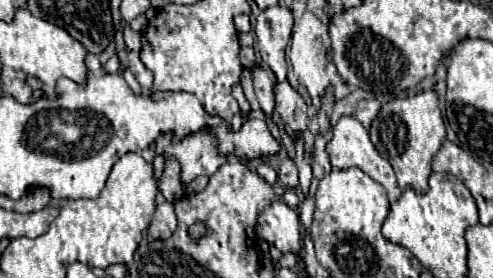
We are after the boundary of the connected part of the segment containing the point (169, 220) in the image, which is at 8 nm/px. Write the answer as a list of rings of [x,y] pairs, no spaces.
[[[160,203],[156,207],[154,219],[148,227],[148,237],[150,239],[168,239],[172,237],[176,231],[176,213],[174,213],[174,205],[172,203]]]

